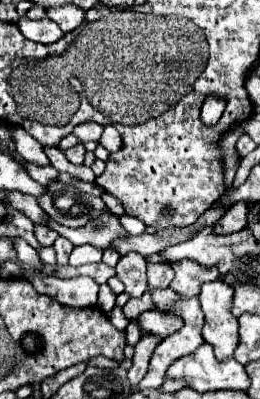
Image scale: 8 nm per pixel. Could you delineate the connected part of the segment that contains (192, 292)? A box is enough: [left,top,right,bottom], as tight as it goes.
[170,260,220,298]

